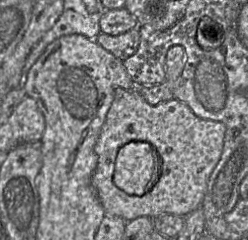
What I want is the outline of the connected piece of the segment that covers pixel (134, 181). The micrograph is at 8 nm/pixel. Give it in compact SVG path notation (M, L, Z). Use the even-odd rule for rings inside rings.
M130 141L117 154L114 184L129 195L142 196L160 176L160 159L154 147L146 141Z

